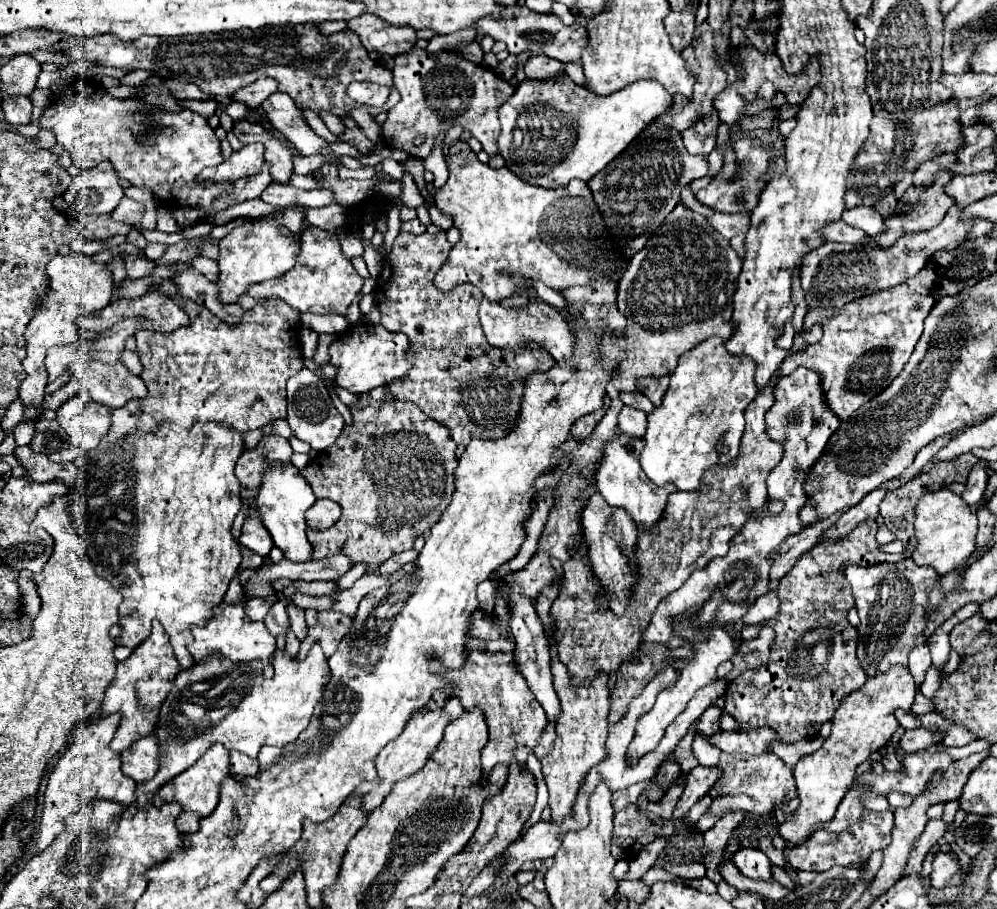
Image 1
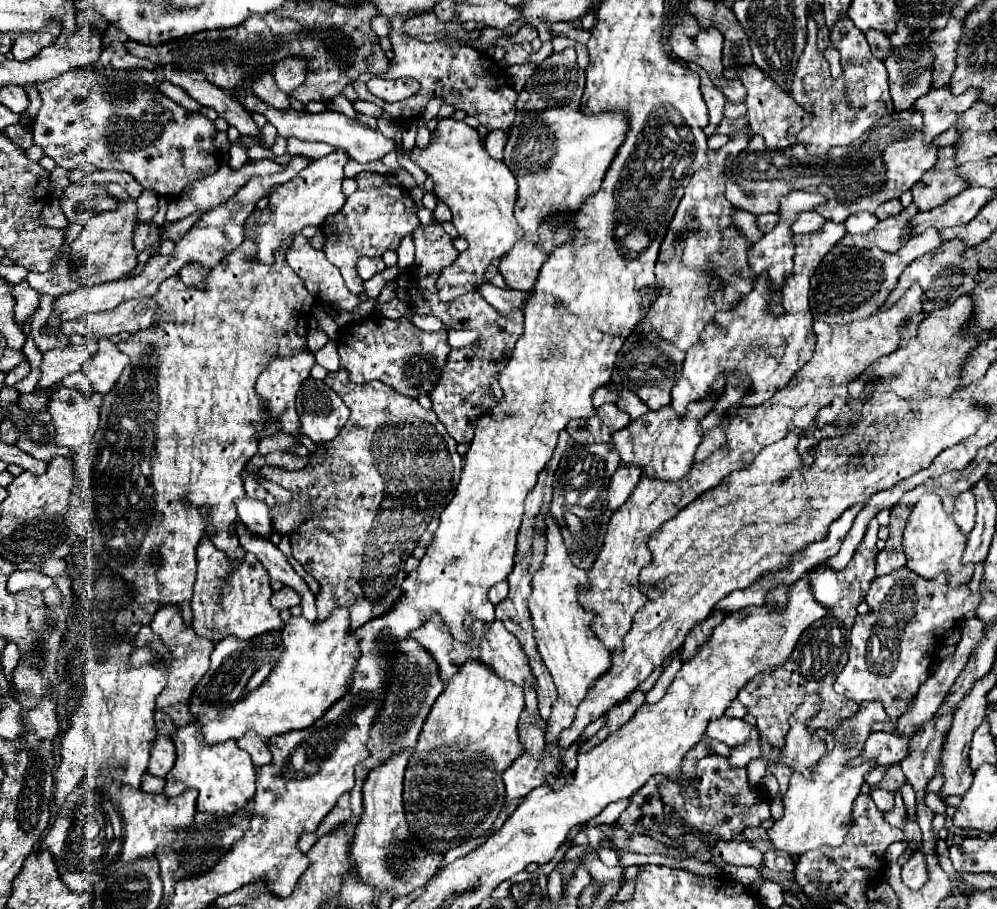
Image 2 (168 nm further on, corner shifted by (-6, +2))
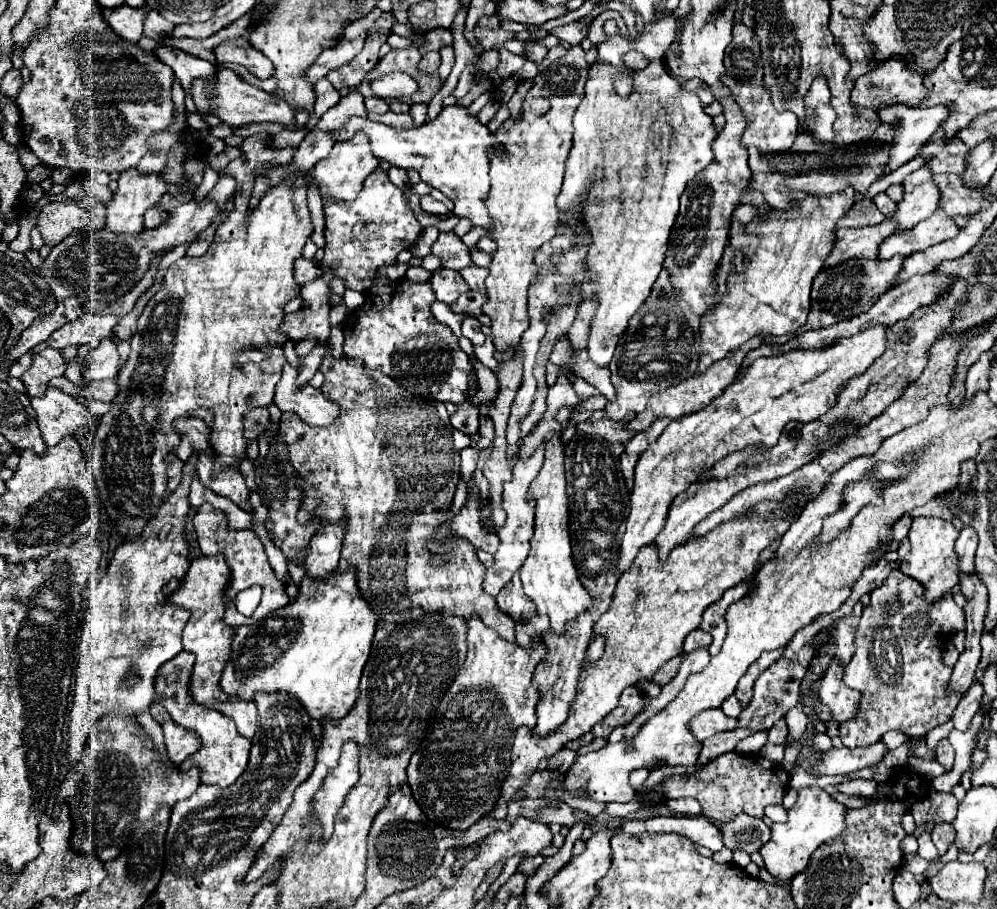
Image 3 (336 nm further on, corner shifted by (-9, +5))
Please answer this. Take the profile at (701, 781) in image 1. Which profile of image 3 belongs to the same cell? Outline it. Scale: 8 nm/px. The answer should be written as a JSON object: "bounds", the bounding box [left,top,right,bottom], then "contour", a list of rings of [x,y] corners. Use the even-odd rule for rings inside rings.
{"bounds":[769,719,789,743],"contour":[[[779,719],[779,721],[771,727],[771,731],[769,731],[769,741],[771,741],[771,743],[783,743],[783,741],[787,739],[787,733],[789,733],[787,721],[785,721],[785,719]]]}

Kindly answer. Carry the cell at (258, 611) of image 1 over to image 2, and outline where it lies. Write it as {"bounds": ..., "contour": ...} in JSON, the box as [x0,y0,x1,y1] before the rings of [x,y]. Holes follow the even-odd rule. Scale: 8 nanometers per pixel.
{"bounds":[270,586,300,612],"contour":[[[284,586],[282,590],[276,590],[276,592],[272,594],[270,604],[272,604],[272,608],[276,608],[278,612],[282,612],[282,610],[286,610],[286,608],[298,606],[298,604],[300,604],[300,596],[298,596],[292,588]]]}

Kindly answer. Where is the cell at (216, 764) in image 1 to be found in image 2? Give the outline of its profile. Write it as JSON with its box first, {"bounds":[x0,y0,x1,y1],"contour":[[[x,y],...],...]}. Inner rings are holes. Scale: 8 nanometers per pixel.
{"bounds":[164,724,254,816],"contour":[[[188,724],[186,728],[178,728],[174,736],[176,744],[176,764],[164,776],[166,784],[164,796],[180,796],[186,790],[198,790],[198,812],[214,814],[214,816],[230,816],[246,806],[246,802],[254,796],[254,764],[250,754],[240,750],[236,742],[222,742],[218,746],[202,746],[198,742],[198,726]]]}

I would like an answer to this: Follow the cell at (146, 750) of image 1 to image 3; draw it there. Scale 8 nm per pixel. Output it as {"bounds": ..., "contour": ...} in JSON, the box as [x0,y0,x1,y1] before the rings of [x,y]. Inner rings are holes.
{"bounds":[163,721,201,765],"contour":[[[173,721],[163,723],[163,733],[165,733],[167,755],[175,765],[183,763],[189,755],[193,755],[201,747],[201,737],[197,733],[193,733],[191,729],[179,727]]]}

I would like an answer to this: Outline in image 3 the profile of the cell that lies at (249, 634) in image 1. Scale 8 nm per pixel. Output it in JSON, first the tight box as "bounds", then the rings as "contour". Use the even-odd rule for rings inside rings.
{"bounds":[193,503,290,625],"contour":[[[203,503],[197,511],[195,511],[195,517],[193,517],[193,527],[195,527],[195,533],[197,533],[197,541],[199,541],[199,547],[201,547],[201,553],[203,555],[225,555],[229,567],[231,567],[231,589],[227,591],[227,611],[225,611],[225,621],[229,625],[243,625],[243,623],[251,623],[251,621],[259,621],[259,619],[265,619],[271,611],[281,609],[290,603],[289,596],[287,595],[286,585],[283,581],[279,581],[275,577],[275,571],[271,569],[269,561],[267,561],[267,555],[265,555],[265,549],[259,541],[259,537],[253,533],[253,531],[245,531],[245,529],[239,529],[239,531],[233,531],[227,527],[227,517],[223,511],[215,509],[211,503]],[[251,585],[261,585],[263,587],[263,597],[261,597],[261,603],[255,611],[253,617],[244,617],[237,609],[235,609],[235,595],[241,591],[241,589],[247,589]]]}

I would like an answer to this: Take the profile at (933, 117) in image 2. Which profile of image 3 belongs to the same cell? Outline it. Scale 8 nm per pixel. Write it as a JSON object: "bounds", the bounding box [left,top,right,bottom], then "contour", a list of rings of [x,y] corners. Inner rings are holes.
{"bounds":[877,105,949,175],"contour":[[[897,105],[881,109],[877,111],[877,115],[881,123],[891,125],[895,131],[889,163],[883,173],[887,175],[917,155],[917,151],[929,141],[929,137],[937,131],[937,127],[947,119],[949,109],[941,105],[929,109]]]}

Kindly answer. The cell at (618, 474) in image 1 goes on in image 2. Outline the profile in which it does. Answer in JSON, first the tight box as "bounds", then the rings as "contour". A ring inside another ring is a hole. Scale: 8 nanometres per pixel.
{"bounds":[612,402,710,482],"contour":[[[698,402],[698,406],[690,406],[690,410],[686,412],[686,418],[682,418],[682,422],[674,422],[674,410],[670,410],[670,406],[666,406],[658,412],[648,412],[640,418],[632,420],[626,428],[618,430],[612,436],[614,450],[620,456],[622,464],[638,466],[642,470],[642,476],[654,478],[654,480],[664,480],[664,482],[678,482],[678,480],[686,478],[686,474],[692,470],[694,450],[704,434],[704,430],[700,428],[700,420],[708,412],[710,410],[700,408],[700,402]]]}

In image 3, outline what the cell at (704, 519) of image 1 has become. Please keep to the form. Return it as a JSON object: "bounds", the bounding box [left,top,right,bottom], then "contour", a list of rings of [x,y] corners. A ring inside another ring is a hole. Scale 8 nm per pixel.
{"bounds":[617,327,885,571],"contour":[[[869,327],[855,337],[837,339],[837,343],[825,347],[825,351],[789,351],[775,357],[761,357],[747,369],[739,383],[731,383],[705,409],[671,421],[661,437],[649,445],[645,455],[641,455],[635,467],[631,513],[621,541],[621,559],[617,567],[627,571],[633,565],[635,555],[655,541],[665,527],[669,505],[681,491],[697,481],[701,471],[707,471],[715,461],[749,445],[757,445],[761,451],[773,447],[791,419],[807,423],[821,417],[829,411],[829,403],[833,403],[837,389],[853,375],[865,371],[883,351],[885,329]]]}

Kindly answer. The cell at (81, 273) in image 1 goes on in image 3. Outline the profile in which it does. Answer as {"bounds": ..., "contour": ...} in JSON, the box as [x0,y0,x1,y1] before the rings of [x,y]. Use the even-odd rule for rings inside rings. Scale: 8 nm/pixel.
{"bounds":[105,167,167,231],"contour":[[[137,167],[123,171],[119,175],[119,191],[113,195],[113,201],[105,205],[105,227],[111,231],[141,231],[145,211],[163,197],[167,185],[161,173],[141,173]]]}

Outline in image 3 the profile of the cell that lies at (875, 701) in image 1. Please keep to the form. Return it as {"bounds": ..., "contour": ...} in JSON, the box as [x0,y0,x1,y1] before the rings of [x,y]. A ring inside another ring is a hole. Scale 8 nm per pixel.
{"bounds":[759,789,847,881],"contour":[[[799,789],[799,801],[793,809],[787,811],[787,823],[773,823],[771,825],[771,839],[759,849],[765,869],[777,881],[791,881],[799,871],[803,871],[813,855],[813,851],[829,839],[835,839],[845,829],[845,811],[847,807],[833,801],[829,793],[823,789]]]}

